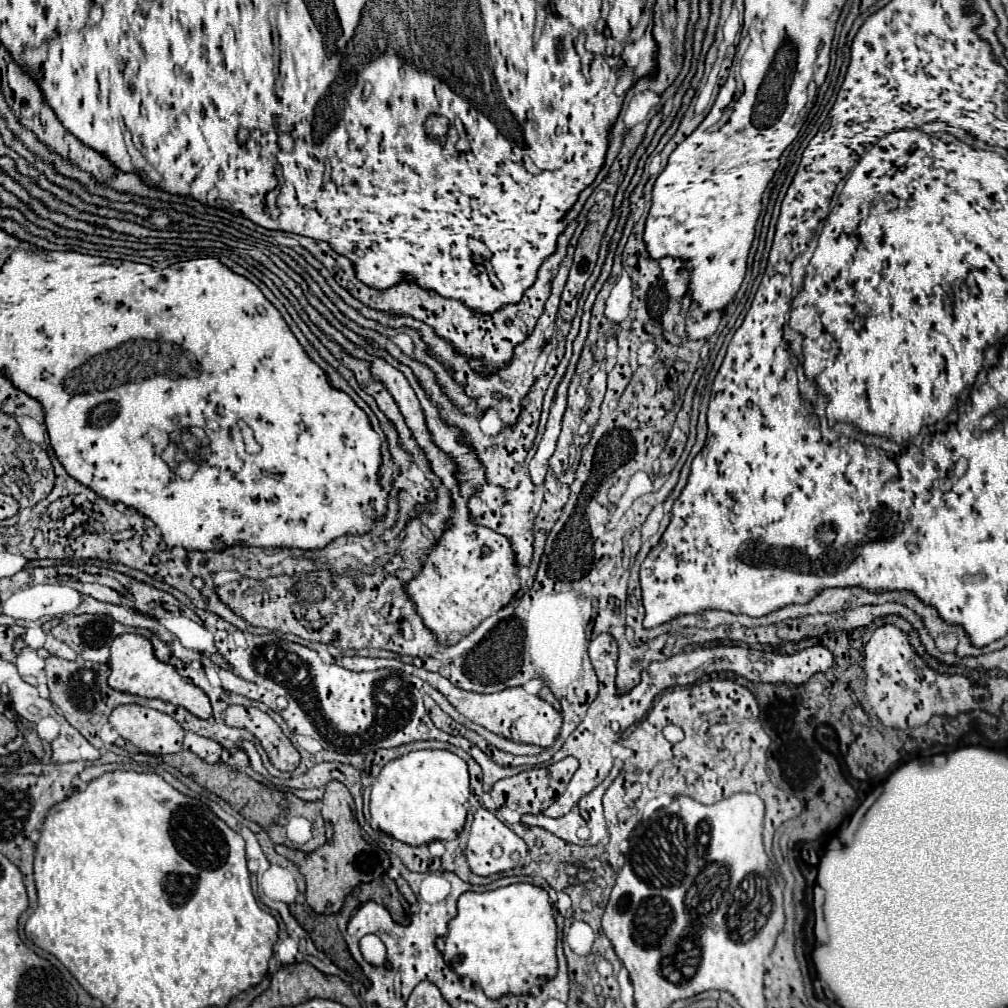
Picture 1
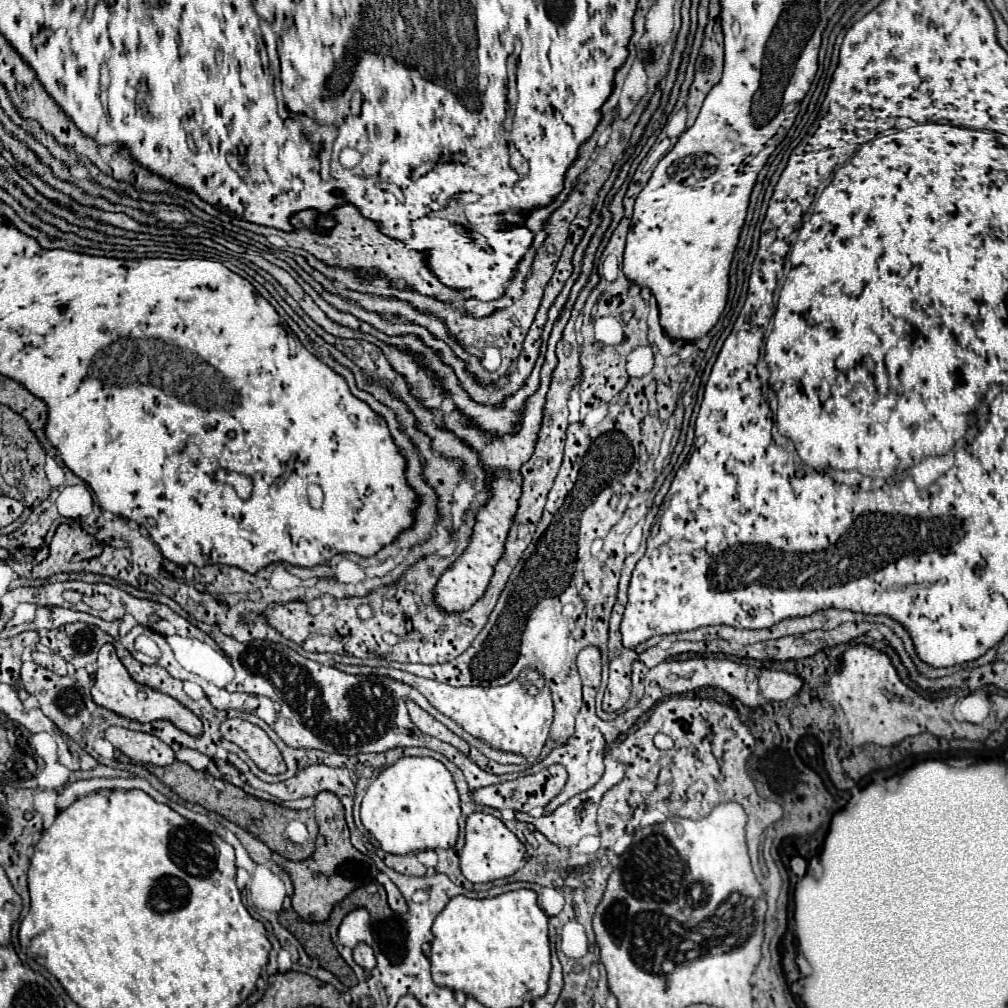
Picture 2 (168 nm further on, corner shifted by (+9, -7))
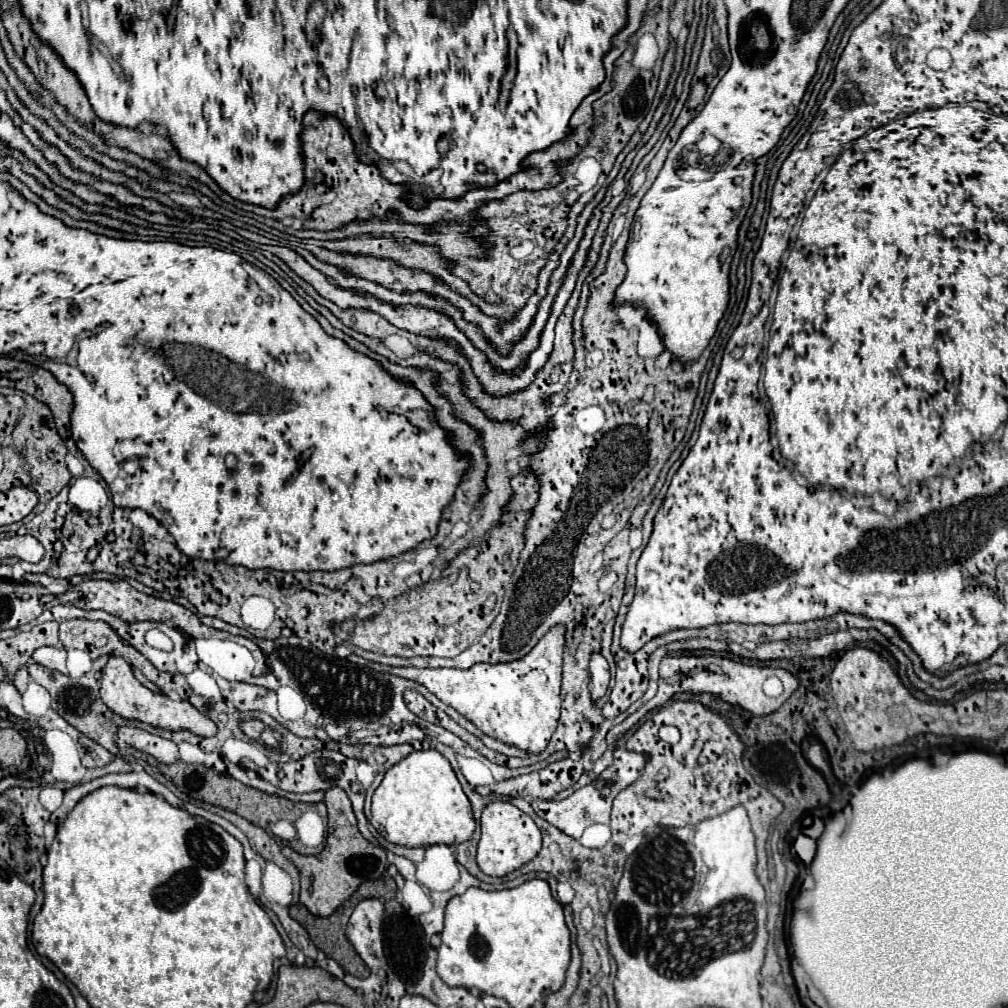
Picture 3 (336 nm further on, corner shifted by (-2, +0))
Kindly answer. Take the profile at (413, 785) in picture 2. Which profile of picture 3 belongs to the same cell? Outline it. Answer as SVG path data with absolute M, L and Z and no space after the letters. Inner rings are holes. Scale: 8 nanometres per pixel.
M413 751L387 769L371 803L371 825L389 841L403 847L429 847L435 843L459 845L471 839L475 819L461 783L439 751Z

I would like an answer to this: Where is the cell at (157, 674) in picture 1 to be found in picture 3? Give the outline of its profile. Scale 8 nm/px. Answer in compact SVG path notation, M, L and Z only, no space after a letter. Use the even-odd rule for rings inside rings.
M111 655L103 675L101 675L101 699L105 701L105 705L109 709L113 709L113 713L125 717L125 719L137 719L143 723L149 723L153 727L161 727L161 729L169 729L169 731L179 731L179 729L189 729L195 735L201 737L211 737L217 733L215 723L203 715L199 709L195 709L189 701L175 701L163 693L155 693L151 689L147 689L145 685L141 685L135 675L131 665L117 655Z

